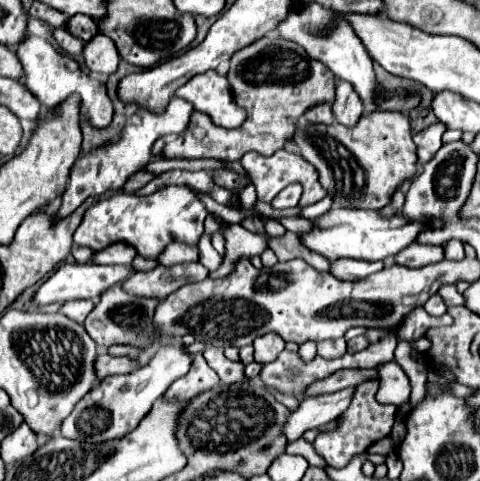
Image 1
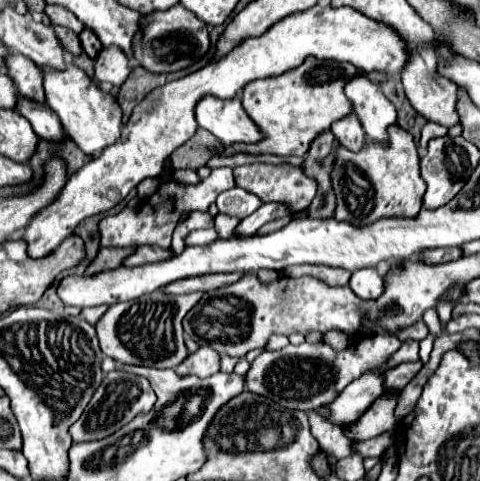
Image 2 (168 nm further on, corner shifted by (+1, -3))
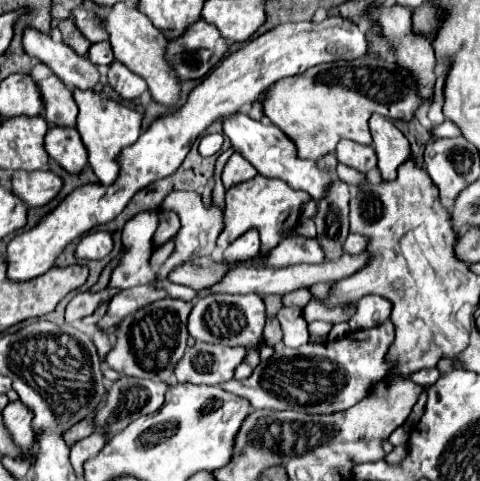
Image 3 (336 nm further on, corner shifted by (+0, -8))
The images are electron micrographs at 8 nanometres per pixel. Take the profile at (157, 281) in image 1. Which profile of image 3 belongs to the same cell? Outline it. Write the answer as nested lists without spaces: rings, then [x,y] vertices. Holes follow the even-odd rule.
[[[362,252],[358,256],[342,256],[334,262],[322,262],[322,264],[300,264],[300,266],[290,266],[290,268],[282,268],[282,270],[274,270],[274,268],[264,268],[264,266],[238,266],[232,268],[228,272],[228,276],[224,276],[224,280],[212,284],[212,288],[206,288],[206,294],[218,294],[218,292],[226,292],[226,294],[288,294],[292,290],[298,288],[308,288],[316,282],[338,282],[350,274],[354,274],[358,268],[362,268],[368,260],[368,254]]]

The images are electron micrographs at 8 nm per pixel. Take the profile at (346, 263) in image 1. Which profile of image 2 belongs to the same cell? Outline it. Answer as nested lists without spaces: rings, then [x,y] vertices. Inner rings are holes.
[[[359,269],[353,273],[349,287],[361,299],[377,299],[385,291],[385,283],[375,269]]]

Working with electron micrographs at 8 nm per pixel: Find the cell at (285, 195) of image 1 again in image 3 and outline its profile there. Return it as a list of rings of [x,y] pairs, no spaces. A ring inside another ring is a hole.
[[[250,228],[248,232],[244,232],[244,236],[236,238],[224,252],[224,262],[234,264],[234,262],[244,262],[244,260],[252,260],[254,256],[258,256],[260,246],[258,246],[258,236],[256,236],[256,228]]]

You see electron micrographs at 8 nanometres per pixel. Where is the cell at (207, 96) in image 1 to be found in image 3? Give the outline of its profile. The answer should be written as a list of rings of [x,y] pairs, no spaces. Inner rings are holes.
[[[236,112],[222,120],[222,132],[224,132],[224,136],[228,136],[232,148],[236,152],[240,152],[260,174],[264,174],[268,178],[280,178],[280,180],[288,182],[290,188],[308,192],[314,200],[320,200],[324,196],[328,184],[332,182],[332,176],[328,172],[320,172],[312,160],[300,160],[296,156],[296,148],[294,148],[292,140],[288,140],[288,136],[284,132],[280,132],[274,124],[264,124],[264,122],[252,120],[250,116],[246,116],[242,112]]]

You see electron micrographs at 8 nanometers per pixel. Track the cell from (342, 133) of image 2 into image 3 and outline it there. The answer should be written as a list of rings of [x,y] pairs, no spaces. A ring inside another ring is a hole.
[[[340,140],[340,144],[336,146],[336,158],[338,162],[352,166],[360,172],[368,172],[376,166],[376,154],[372,146],[356,144],[352,140]]]

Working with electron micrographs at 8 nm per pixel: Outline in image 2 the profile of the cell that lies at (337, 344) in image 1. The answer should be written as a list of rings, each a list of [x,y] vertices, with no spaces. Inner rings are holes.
[[[327,331],[323,335],[323,341],[329,343],[331,347],[335,347],[335,349],[343,349],[343,347],[347,347],[351,343],[351,335],[343,333],[343,331]]]

